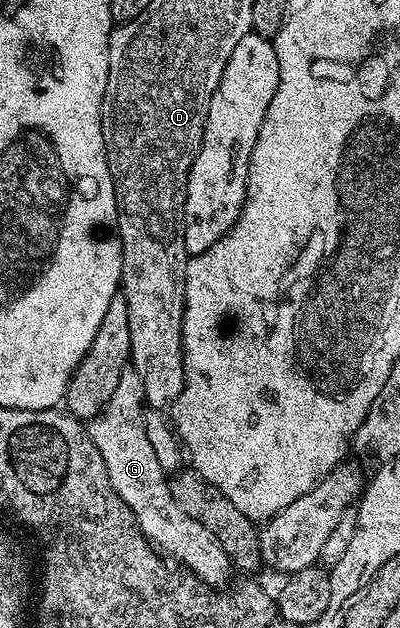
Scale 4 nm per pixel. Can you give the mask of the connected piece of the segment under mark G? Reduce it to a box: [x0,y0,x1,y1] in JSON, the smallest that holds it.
[85,366,229,586]

